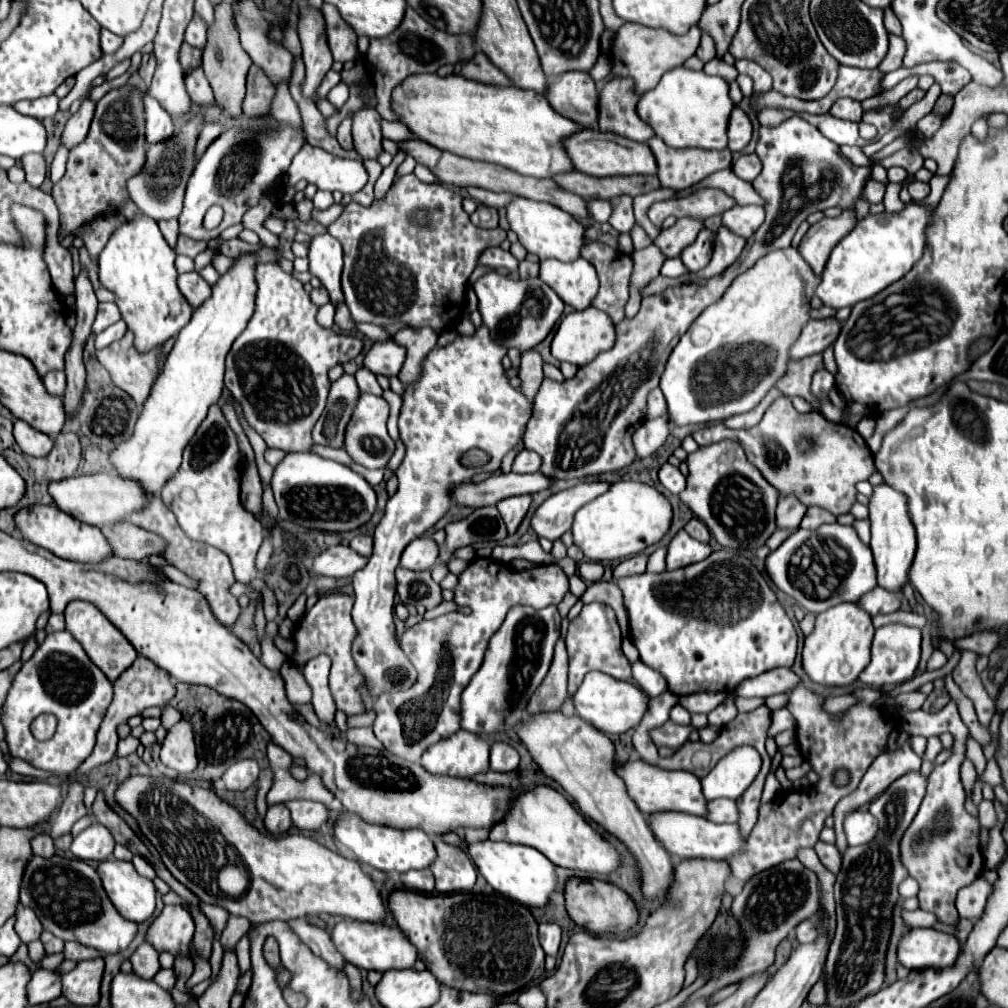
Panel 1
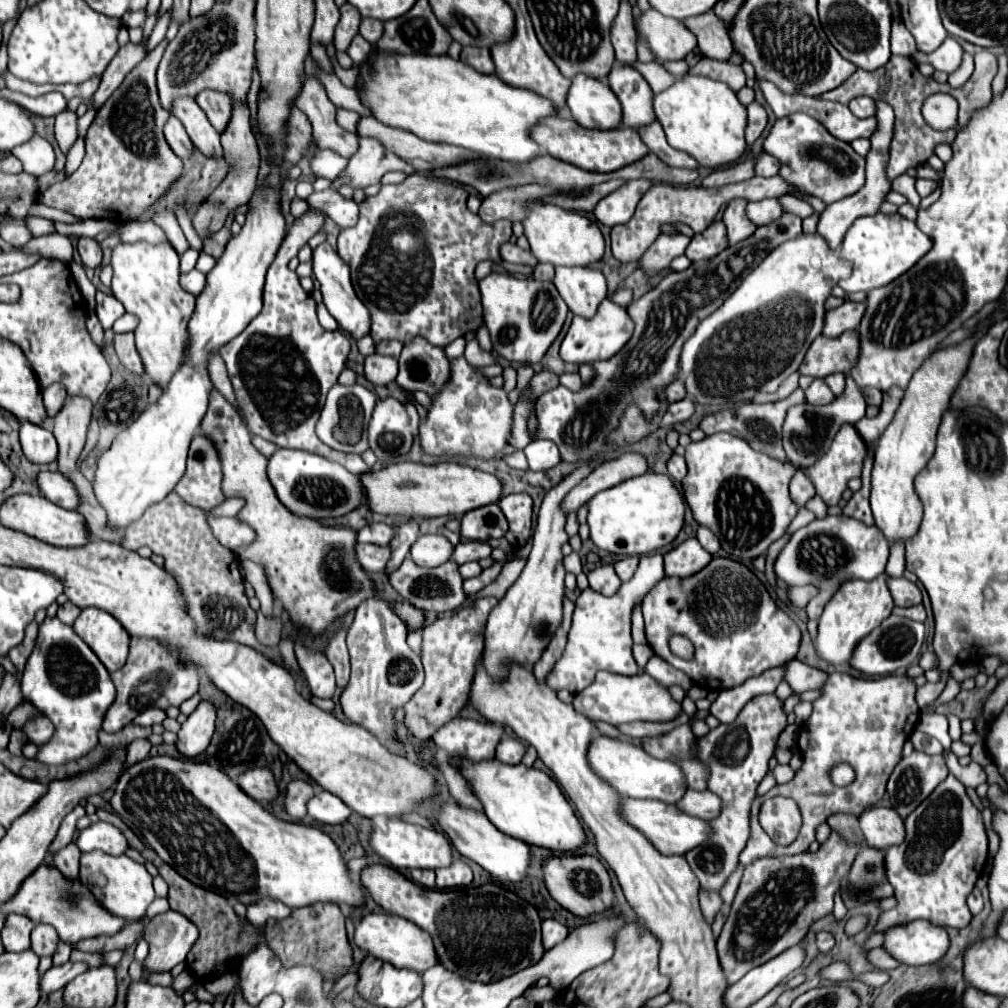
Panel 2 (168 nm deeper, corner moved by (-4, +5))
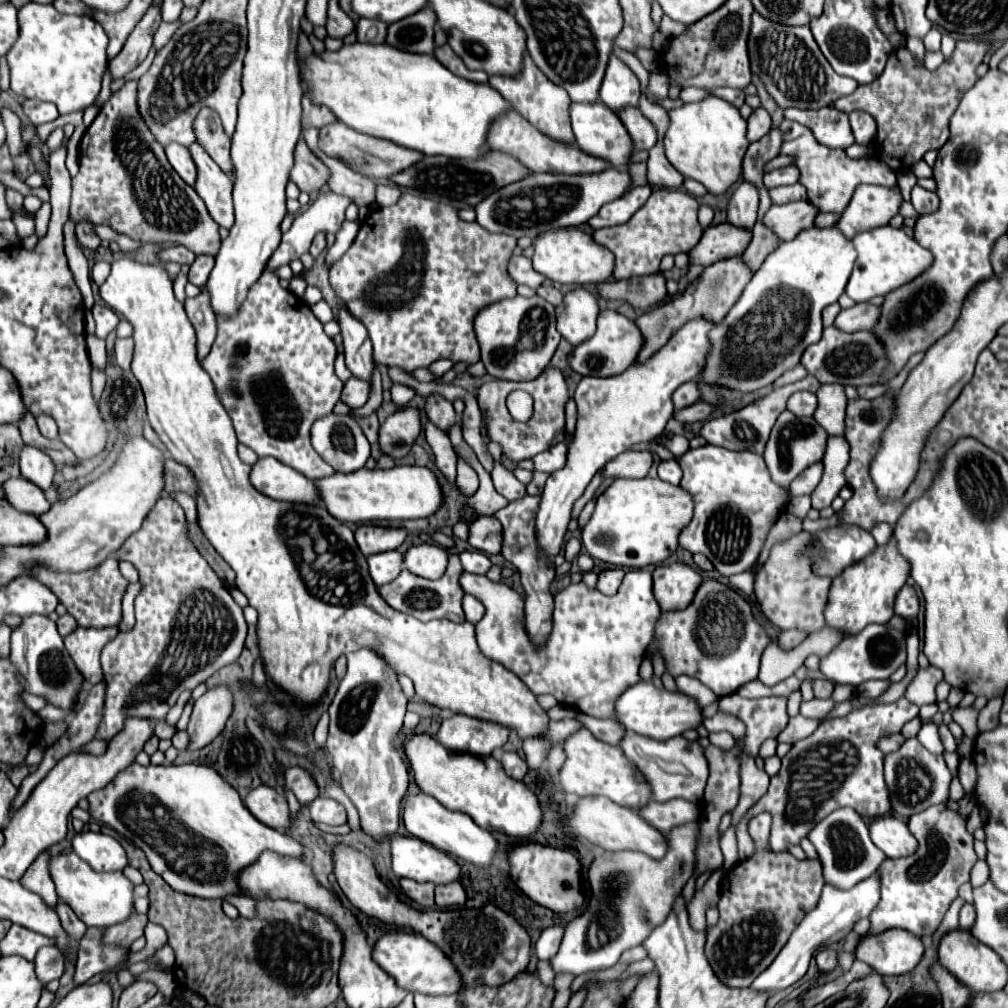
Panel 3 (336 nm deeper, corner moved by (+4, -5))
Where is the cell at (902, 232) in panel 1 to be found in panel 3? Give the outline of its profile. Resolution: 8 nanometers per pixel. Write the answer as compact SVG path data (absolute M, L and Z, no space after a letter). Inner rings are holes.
M891 225L863 231L853 239L853 243L857 247L859 257L855 261L855 267L853 267L853 273L851 273L849 283L845 287L845 293L857 303L895 291L897 287L919 277L933 263L931 251L921 247L915 239L907 237L903 229L895 229Z

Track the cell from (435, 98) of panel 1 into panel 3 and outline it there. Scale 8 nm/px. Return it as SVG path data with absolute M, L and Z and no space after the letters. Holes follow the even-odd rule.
M355 41L353 45L343 45L339 51L327 51L325 49L321 55L313 53L307 59L299 57L297 63L299 63L299 73L301 73L301 83L303 83L305 95L313 101L313 105L325 105L337 119L341 119L345 125L349 125L355 131L361 131L361 133L367 133L367 135L373 135L373 137L379 137L379 139L395 141L397 145L405 145L407 149L415 149L415 151L423 153L423 155L445 155L445 157L451 157L451 159L475 159L475 157L479 157L483 153L481 149L485 147L485 137L487 137L487 129L491 125L491 119L497 117L499 113L507 111L507 107L509 107L509 103L493 87L471 83L471 81L467 81L463 77L453 75L447 67L439 65L439 61L435 61L433 55L407 53L407 51L391 47L389 43L373 45L373 43L359 43L359 41Z

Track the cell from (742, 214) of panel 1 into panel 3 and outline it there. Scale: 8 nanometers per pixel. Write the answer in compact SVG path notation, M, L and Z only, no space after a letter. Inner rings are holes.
M795 201L785 205L771 205L763 223L773 229L781 241L791 241L801 229L813 227L819 209L811 201Z

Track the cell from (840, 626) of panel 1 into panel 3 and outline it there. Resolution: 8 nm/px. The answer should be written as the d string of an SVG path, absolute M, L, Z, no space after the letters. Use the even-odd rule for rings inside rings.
M891 535L891 539L885 545L877 545L871 555L857 561L849 569L843 569L843 573L833 579L829 605L825 609L827 627L835 627L849 635L855 635L871 623L887 623L895 615L893 613L895 595L901 591L901 587L909 579L909 571L911 571L911 565L899 553L897 539L895 535Z

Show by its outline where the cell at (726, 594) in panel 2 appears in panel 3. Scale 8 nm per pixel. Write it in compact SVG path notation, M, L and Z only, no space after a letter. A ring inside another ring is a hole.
M713 579L701 583L695 599L687 609L661 615L661 621L655 627L655 639L665 657L667 671L673 677L681 673L695 677L717 697L731 695L741 685L757 679L761 655L771 641L765 629L753 619L749 603L735 589Z

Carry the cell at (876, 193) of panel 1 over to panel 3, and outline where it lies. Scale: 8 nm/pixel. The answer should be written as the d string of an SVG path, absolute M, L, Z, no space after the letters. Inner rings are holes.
M959 39L953 55L943 61L939 69L929 71L907 47L897 47L891 51L881 77L871 85L859 85L855 93L841 97L833 105L843 113L851 113L855 109L867 111L877 121L879 129L879 141L875 145L877 157L893 171L911 169L911 165L921 161L927 151L941 149L949 139L949 117L957 109L963 93L979 79L975 69L987 51L989 41L985 39Z

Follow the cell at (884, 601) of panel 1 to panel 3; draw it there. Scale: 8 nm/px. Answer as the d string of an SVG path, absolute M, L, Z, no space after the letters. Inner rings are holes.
M905 585L899 591L899 595L895 599L895 613L905 617L905 619L917 617L917 613L919 613L919 597L917 597L917 593L915 593L915 589L911 585Z

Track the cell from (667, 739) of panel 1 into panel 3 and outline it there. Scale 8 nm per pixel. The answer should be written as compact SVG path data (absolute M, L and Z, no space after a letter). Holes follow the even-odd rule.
M579 713L577 721L581 721L583 727L587 727L597 739L605 741L605 743L611 743L611 745L617 745L619 739L623 737L623 727L619 727L615 721L611 719L597 719L597 717L591 717L587 713Z

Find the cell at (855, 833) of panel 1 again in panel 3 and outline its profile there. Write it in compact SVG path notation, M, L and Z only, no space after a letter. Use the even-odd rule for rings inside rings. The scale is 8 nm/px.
M879 817L869 825L873 843L889 857L907 857L909 853L917 851L917 841L911 837L911 831L907 829L905 821L897 817Z

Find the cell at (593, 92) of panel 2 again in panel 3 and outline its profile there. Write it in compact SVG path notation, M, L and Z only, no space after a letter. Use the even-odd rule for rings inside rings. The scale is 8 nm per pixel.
M573 103L571 105L571 123L573 123L573 133L575 133L575 143L583 153L599 157L617 169L627 165L627 161L633 155L633 141L625 129L625 125L621 123L621 119L615 115L615 111L607 109L603 103L591 103L591 105Z

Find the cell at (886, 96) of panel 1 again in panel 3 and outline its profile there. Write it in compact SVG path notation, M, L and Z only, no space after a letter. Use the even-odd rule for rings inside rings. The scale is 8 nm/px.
M859 185L849 207L841 213L837 227L845 237L853 239L861 231L869 231L887 225L893 215L897 215L903 203L899 187L883 185Z

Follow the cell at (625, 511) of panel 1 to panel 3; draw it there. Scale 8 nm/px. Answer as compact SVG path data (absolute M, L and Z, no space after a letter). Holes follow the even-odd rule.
M617 479L597 499L589 523L583 527L583 545L593 559L617 567L659 565L677 551L677 537L693 519L693 497L679 485L661 479Z

